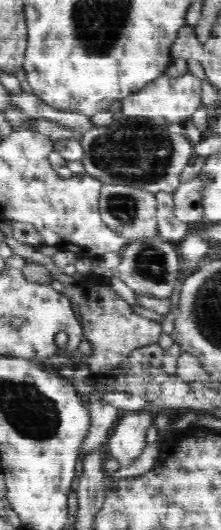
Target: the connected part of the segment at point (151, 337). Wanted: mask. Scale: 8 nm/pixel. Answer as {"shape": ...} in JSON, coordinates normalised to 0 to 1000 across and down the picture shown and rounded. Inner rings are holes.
{"shape":[[[430,509],[394,519],[412,525],[380,519],[344,540],[321,545],[294,542],[285,555],[348,574],[367,589],[380,634],[421,658],[394,681],[412,702],[493,702],[575,679],[602,660],[710,647],[738,626],[733,611],[611,592],[493,540],[484,517]]]}

